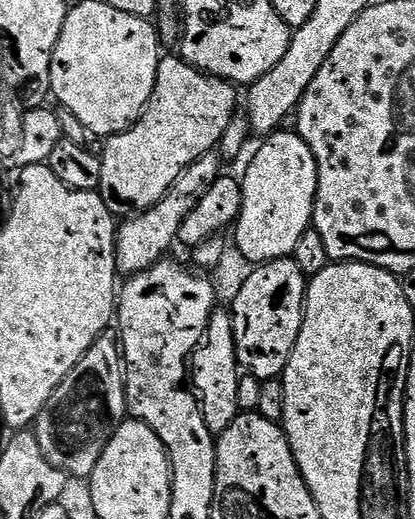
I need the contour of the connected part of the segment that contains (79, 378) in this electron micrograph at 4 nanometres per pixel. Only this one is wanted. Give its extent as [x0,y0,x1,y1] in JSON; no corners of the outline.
[33,332,127,478]

